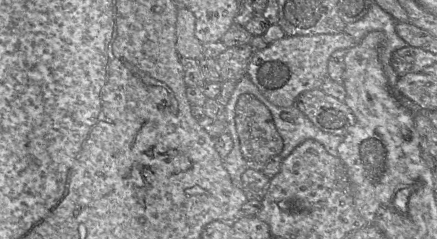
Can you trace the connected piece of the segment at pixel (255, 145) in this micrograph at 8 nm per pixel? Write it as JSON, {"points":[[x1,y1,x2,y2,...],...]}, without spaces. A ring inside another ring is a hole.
{"points":[[242,94,235,108,235,125,240,149,248,168,263,170,283,149,270,110,254,95]]}

